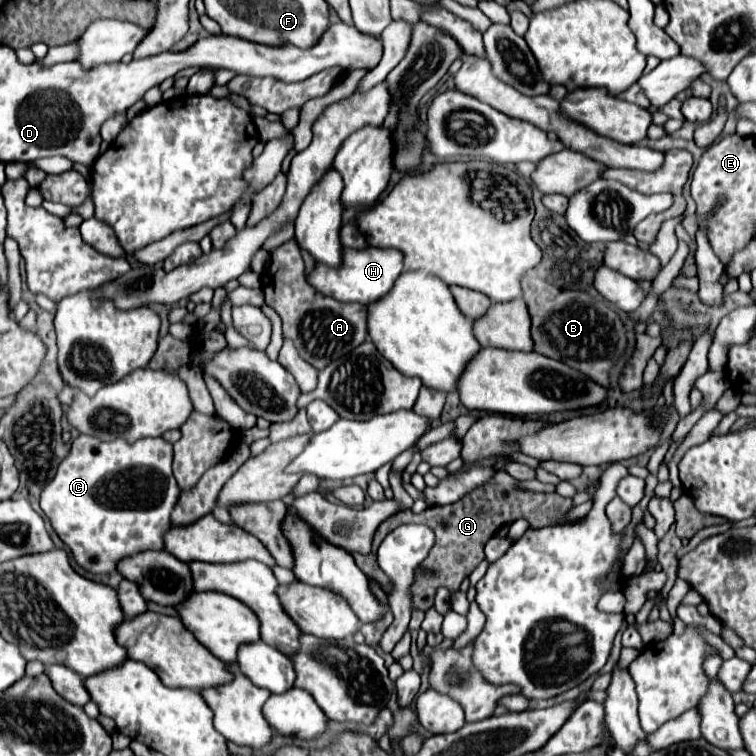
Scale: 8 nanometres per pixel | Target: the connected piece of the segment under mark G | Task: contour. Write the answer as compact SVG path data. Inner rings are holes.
M496 472L492 480L488 480L484 486L472 490L466 494L462 500L446 506L430 506L424 512L416 514L412 510L402 510L386 518L372 540L372 552L370 554L352 554L356 558L356 564L374 580L382 584L386 590L388 582L380 566L376 564L376 550L380 542L390 534L394 528L400 524L426 524L428 528L434 530L436 534L436 544L432 546L426 562L424 562L424 572L420 572L418 582L414 584L414 608L428 610L434 604L434 594L438 586L446 586L448 590L456 590L460 582L484 560L484 546L492 534L496 534L502 526L514 522L516 518L526 518L530 522L530 528L540 528L540 526L550 526L558 524L564 520L564 514L572 508L570 498L562 498L558 494L536 494L536 492L520 492L514 488L516 480L512 480L506 472ZM442 520L442 528L440 528Z

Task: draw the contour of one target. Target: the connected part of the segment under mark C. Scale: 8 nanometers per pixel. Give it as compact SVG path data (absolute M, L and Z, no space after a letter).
M80 434L72 442L70 454L60 462L56 476L42 490L40 508L84 570L108 574L116 570L122 558L146 550L164 550L164 534L170 530L170 514L178 498L180 488L172 474L172 444L164 438L142 438L128 444L124 440L102 442Z

